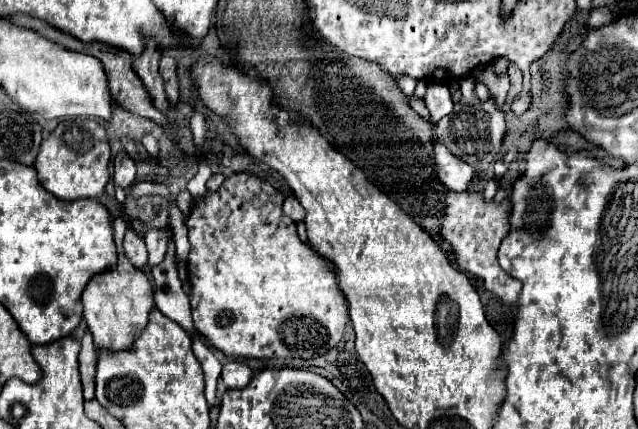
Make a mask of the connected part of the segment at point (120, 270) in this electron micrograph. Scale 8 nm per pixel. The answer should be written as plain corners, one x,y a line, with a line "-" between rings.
122,217
114,219
114,243
118,247
118,263
90,279
82,293
82,305
84,305
84,321
88,325
88,331
94,335
96,347
108,347
112,351
128,349
136,335
140,335
148,323
148,313
154,307
154,291
144,275
142,269
132,265
122,249
122,237
126,231
126,223

